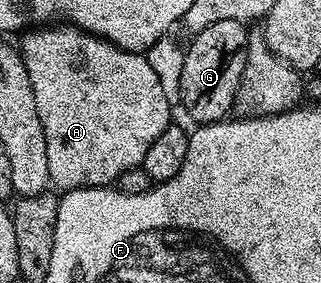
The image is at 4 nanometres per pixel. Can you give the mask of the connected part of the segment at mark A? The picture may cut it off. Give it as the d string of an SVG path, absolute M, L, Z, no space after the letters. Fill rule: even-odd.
M61 25L58 31L45 31L49 29L29 29L20 36L19 50L23 65L27 65L27 77L31 77L31 93L35 93L35 109L39 109L39 121L43 121L43 137L47 141L47 169L49 170L49 182L55 188L61 187L62 192L74 191L80 187L107 187L116 184L119 173L127 173L127 169L141 166L143 157L147 157L147 149L151 149L151 141L163 133L171 125L169 111L171 105L167 96L159 85L159 77L155 77L151 65L145 59L144 54L135 51L124 51L100 39L90 31L82 31L72 25Z

